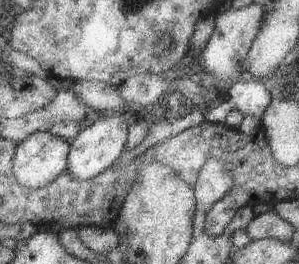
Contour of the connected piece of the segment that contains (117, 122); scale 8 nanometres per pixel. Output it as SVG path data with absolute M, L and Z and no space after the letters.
M109 113L102 115L94 125L86 128L79 138L72 142L74 149L71 151L68 168L71 174L85 182L99 178L107 170L111 170L115 166L115 162L120 161L121 156L126 152L132 123L134 123L134 119L130 115Z

